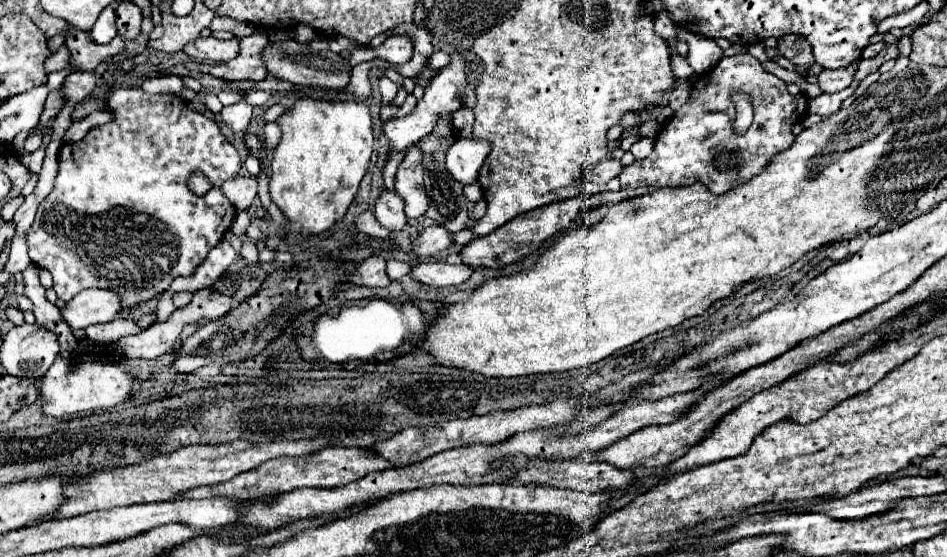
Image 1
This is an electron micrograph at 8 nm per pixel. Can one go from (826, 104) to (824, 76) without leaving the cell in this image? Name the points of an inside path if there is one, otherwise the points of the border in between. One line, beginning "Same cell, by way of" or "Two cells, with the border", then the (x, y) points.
Two cells, with the border (824, 92), (830, 94), (838, 93), (839, 91), (843, 91), (843, 89), (847, 89), (847, 87), (850, 87), (854, 80)

